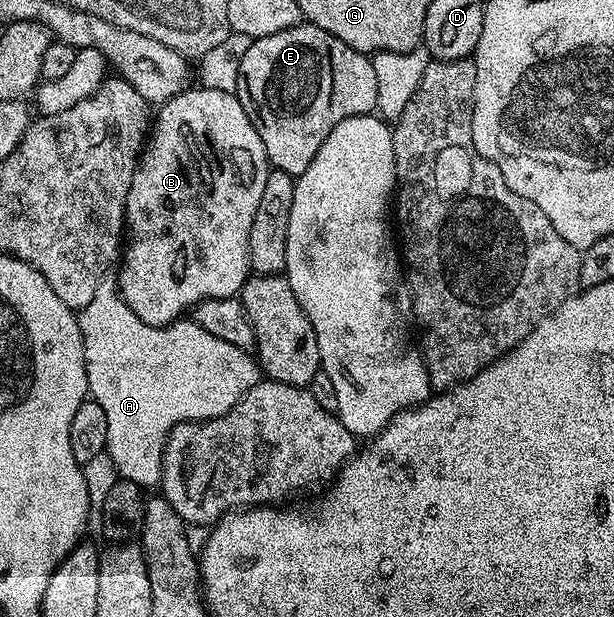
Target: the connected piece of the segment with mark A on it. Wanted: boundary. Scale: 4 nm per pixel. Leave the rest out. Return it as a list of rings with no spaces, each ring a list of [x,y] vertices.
[[[107,276],[102,279],[96,288],[96,296],[92,296],[92,301],[78,314],[78,327],[82,333],[82,343],[84,344],[84,360],[86,361],[86,375],[90,385],[89,397],[100,408],[104,408],[104,417],[108,419],[108,440],[106,441],[105,453],[110,454],[110,462],[118,469],[117,477],[124,481],[132,481],[143,488],[149,486],[157,487],[162,480],[162,454],[166,450],[166,438],[172,432],[174,426],[179,426],[181,422],[203,422],[216,416],[224,416],[224,412],[232,409],[237,402],[242,399],[247,392],[260,380],[260,367],[253,353],[236,348],[236,344],[228,344],[228,340],[220,340],[220,336],[212,336],[212,332],[204,332],[193,320],[179,320],[170,323],[168,326],[153,326],[144,324],[132,308],[118,293],[118,284],[113,277]]]

